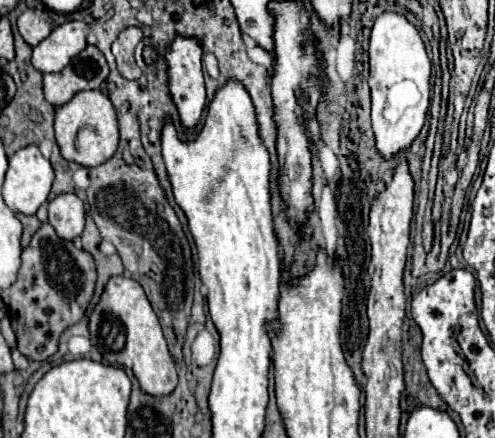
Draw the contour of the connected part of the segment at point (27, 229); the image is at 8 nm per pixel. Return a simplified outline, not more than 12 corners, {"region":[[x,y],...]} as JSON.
{"region":[[18,214],[24,234],[22,248],[30,244],[30,238],[40,228],[36,216]]}

